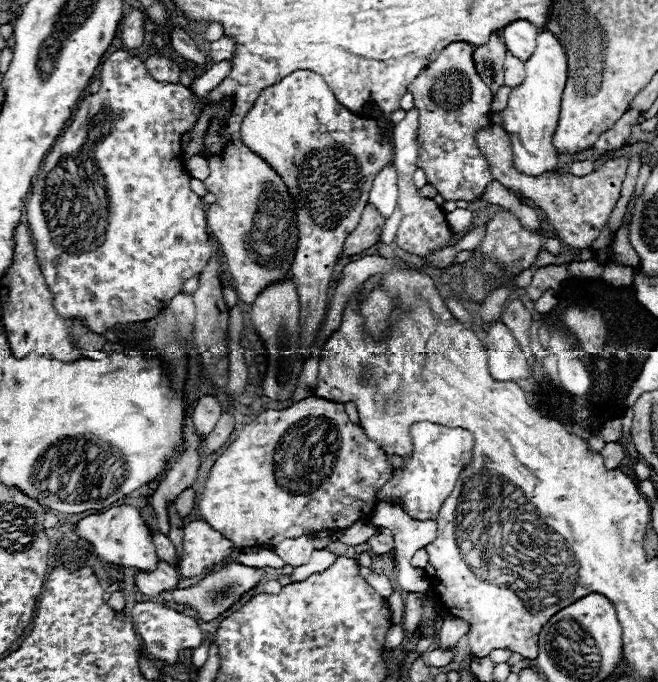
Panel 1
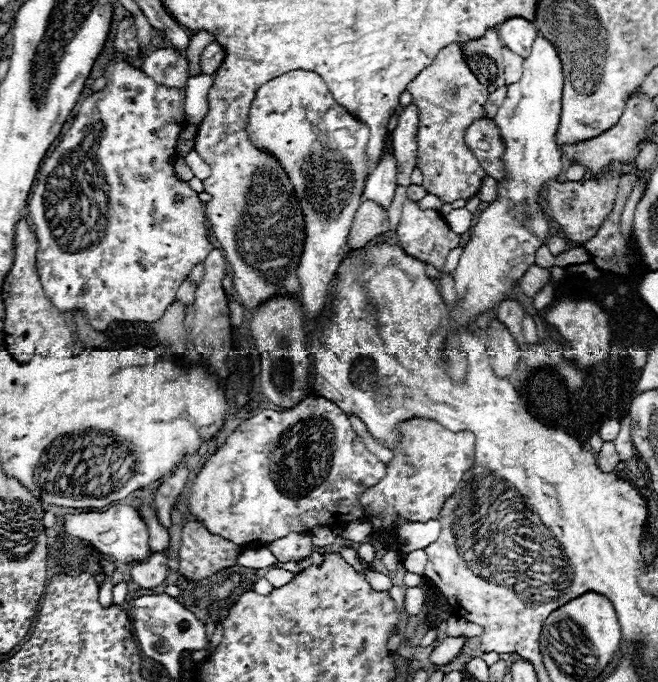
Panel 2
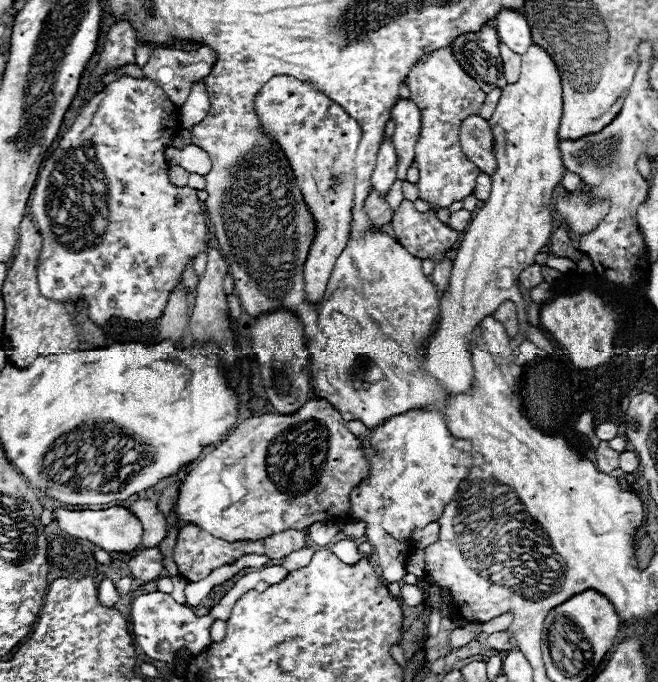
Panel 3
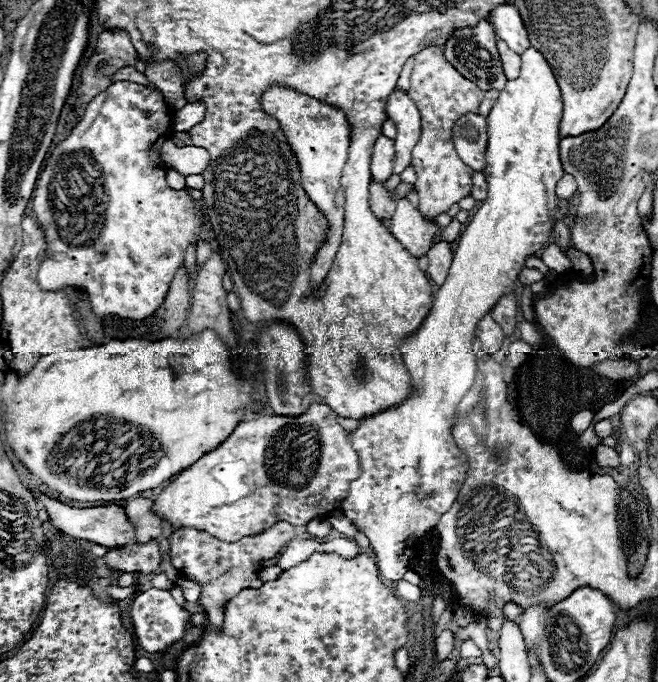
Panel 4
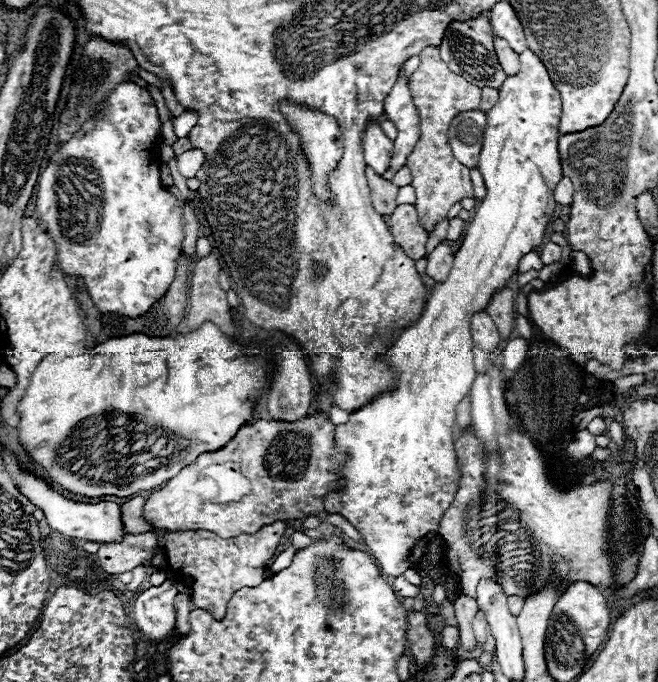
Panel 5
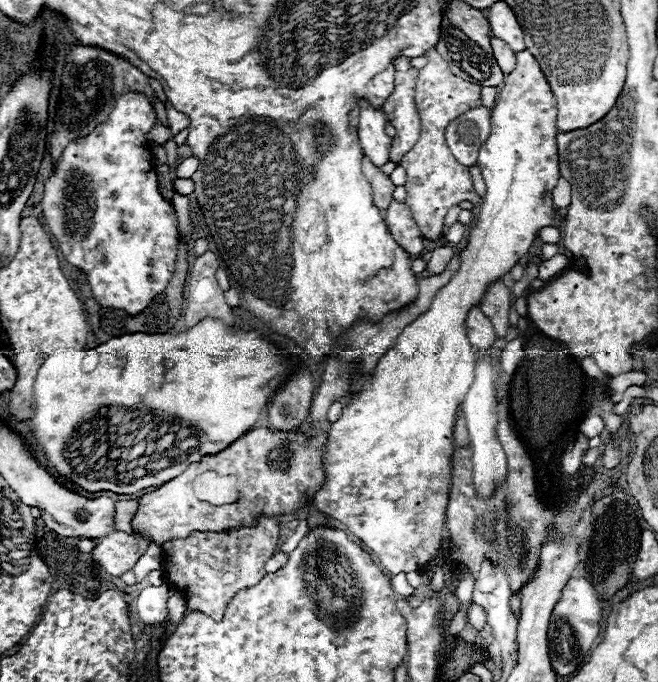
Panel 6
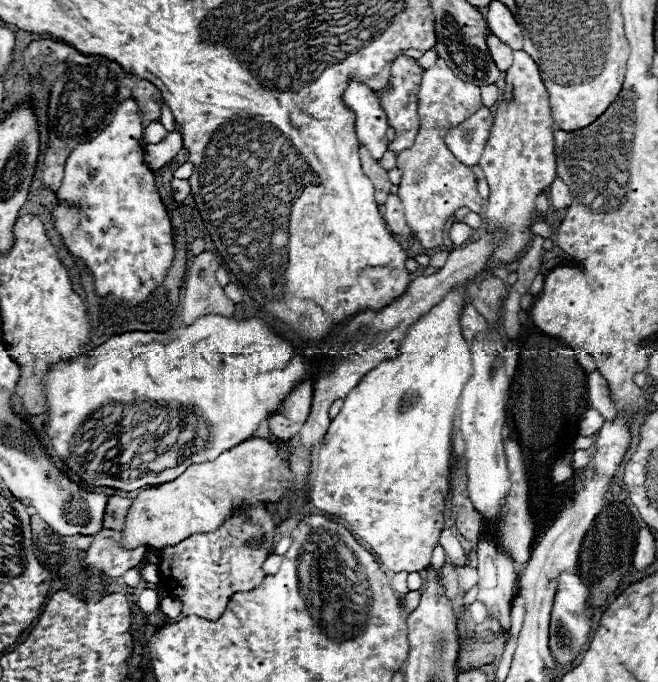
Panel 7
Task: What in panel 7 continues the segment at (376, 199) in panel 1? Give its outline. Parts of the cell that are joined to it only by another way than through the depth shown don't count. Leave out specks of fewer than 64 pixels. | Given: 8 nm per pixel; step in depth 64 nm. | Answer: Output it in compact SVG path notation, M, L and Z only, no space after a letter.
M350 80L344 94L344 104L354 112L354 128L362 146L370 150L370 154L380 160L388 150L386 140L386 114L380 108L378 96L360 80Z

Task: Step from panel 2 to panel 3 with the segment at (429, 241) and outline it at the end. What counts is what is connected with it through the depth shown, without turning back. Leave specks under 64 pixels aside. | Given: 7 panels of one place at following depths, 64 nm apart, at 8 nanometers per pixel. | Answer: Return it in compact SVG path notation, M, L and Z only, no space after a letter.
M402 200L398 210L394 212L390 226L394 230L394 238L416 258L432 258L436 252L450 250L460 236L458 230L442 224L434 212L418 212L410 200Z

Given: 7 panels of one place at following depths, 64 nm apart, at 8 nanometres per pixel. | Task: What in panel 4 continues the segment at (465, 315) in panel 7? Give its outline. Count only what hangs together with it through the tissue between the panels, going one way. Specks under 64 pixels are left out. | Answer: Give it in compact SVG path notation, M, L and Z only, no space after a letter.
M490 314L482 316L476 324L476 340L492 354L498 356L502 350L502 342L504 342L504 334L502 328L494 322L494 318Z

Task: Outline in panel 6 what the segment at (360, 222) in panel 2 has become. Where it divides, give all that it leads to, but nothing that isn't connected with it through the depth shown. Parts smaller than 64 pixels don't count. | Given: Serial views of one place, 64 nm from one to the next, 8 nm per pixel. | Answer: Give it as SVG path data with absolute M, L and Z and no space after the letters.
M366 156L362 160L362 170L364 170L364 176L368 178L368 182L372 184L372 192L374 192L374 204L380 208L380 210L386 210L390 200L392 200L392 192L394 192L394 184L390 182L390 178L380 170L376 168Z

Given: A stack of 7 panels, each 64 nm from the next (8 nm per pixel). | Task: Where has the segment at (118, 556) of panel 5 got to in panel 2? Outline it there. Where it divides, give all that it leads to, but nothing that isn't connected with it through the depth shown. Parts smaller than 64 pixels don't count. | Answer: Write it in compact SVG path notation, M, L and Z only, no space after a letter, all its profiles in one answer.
M150 552L150 556L144 562L136 562L132 566L132 580L140 584L142 588L154 588L166 582L166 576L170 572L168 558L162 552Z

